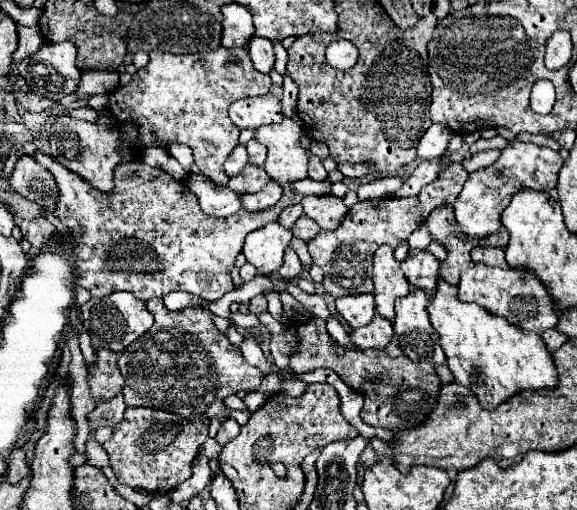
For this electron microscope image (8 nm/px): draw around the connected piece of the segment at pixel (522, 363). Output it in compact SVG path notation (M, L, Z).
M439 281L437 295L431 299L429 319L431 319L433 329L439 333L439 343L447 357L447 365L455 381L471 389L483 409L495 409L521 391L529 391L529 389L541 391L541 389L557 387L557 369L553 365L553 355L547 351L541 335L523 333L523 329L515 329L507 325L507 321L503 321L501 317L491 317L491 313L483 311L483 307L475 303L461 303L455 297L455 287L447 285L445 281Z

